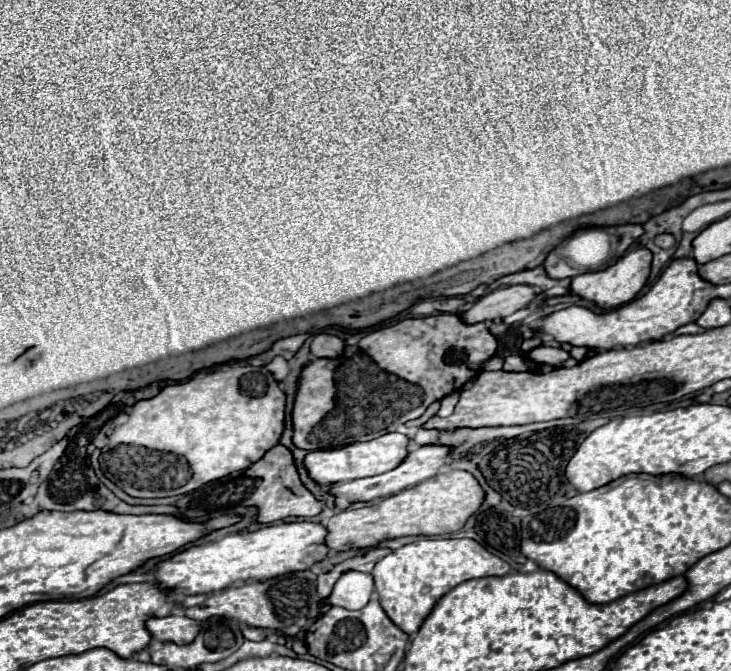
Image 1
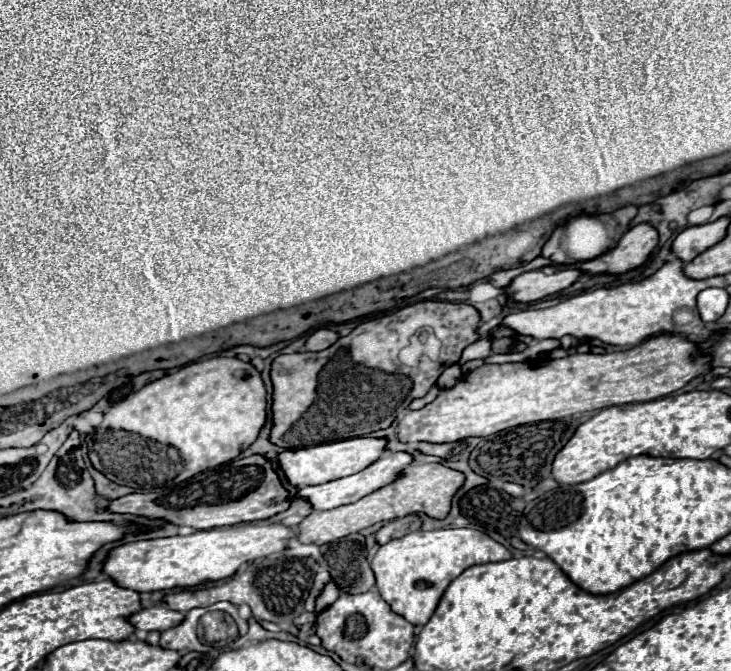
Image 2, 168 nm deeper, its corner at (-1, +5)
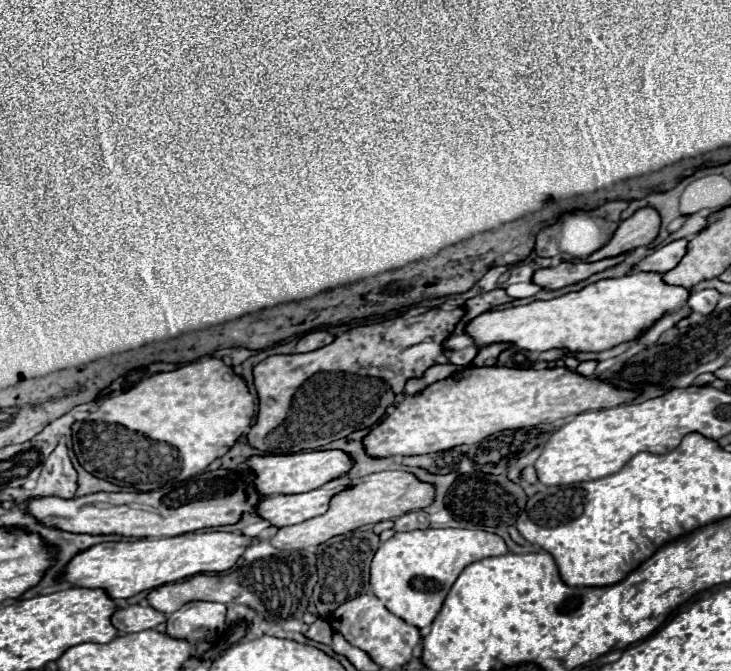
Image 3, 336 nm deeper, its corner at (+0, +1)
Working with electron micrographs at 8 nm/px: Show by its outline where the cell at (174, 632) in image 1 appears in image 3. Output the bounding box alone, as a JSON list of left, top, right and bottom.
[112,604,164,634]

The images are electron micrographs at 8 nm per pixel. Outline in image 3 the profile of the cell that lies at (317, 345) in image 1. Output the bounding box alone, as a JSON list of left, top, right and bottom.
[296,330,334,352]

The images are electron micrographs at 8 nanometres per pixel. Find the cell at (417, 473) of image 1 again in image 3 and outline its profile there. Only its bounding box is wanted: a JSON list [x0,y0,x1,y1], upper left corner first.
[256,482,346,528]

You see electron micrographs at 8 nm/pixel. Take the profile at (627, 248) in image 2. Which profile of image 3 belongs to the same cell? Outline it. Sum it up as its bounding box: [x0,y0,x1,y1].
[586,206,660,262]

